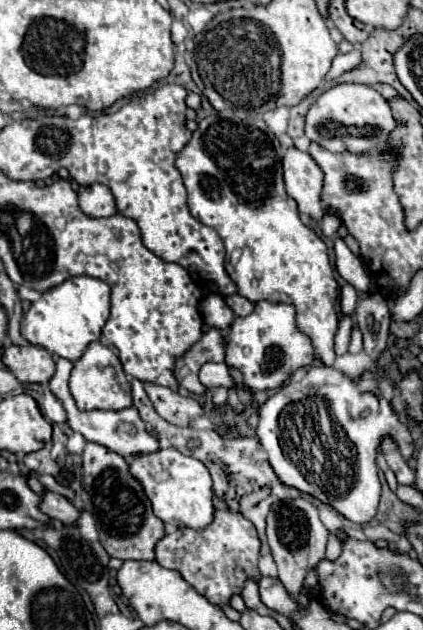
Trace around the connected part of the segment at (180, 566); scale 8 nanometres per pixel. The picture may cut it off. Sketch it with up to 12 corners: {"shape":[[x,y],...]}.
{"shape":[[215,511],[203,531],[177,529],[157,547],[223,607],[259,579],[259,537],[249,519]]}

